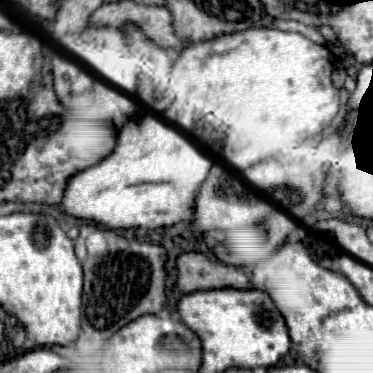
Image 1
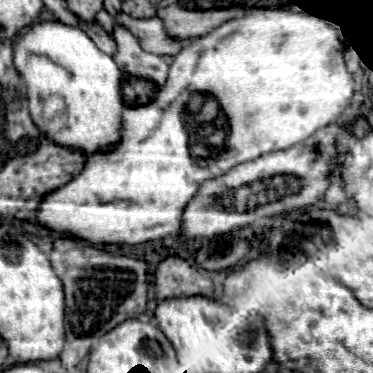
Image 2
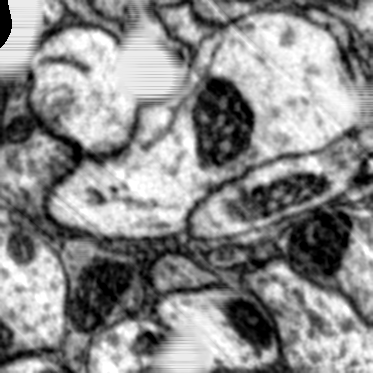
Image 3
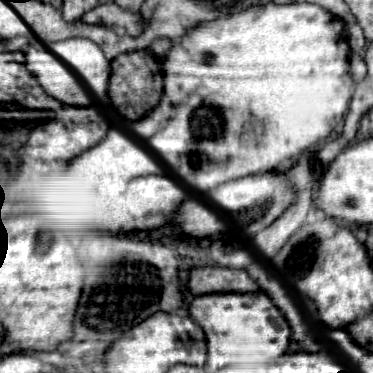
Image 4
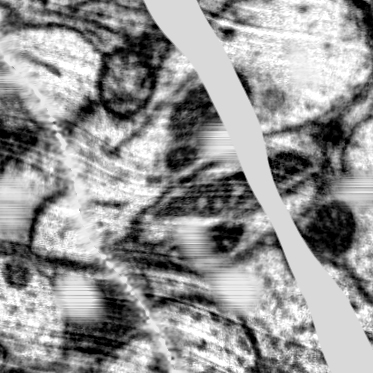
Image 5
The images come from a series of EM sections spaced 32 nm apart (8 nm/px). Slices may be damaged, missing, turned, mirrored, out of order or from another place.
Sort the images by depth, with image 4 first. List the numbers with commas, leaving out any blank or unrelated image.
4, 5, 1, 2, 3

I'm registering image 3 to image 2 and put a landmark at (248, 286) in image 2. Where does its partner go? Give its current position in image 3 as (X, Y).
(262, 279)

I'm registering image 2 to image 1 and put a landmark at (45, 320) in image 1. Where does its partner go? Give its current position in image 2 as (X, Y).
(28, 337)

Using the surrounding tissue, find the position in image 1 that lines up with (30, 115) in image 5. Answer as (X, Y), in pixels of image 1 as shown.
(59, 97)

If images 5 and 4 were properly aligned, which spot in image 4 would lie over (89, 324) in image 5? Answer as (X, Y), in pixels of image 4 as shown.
(104, 302)

